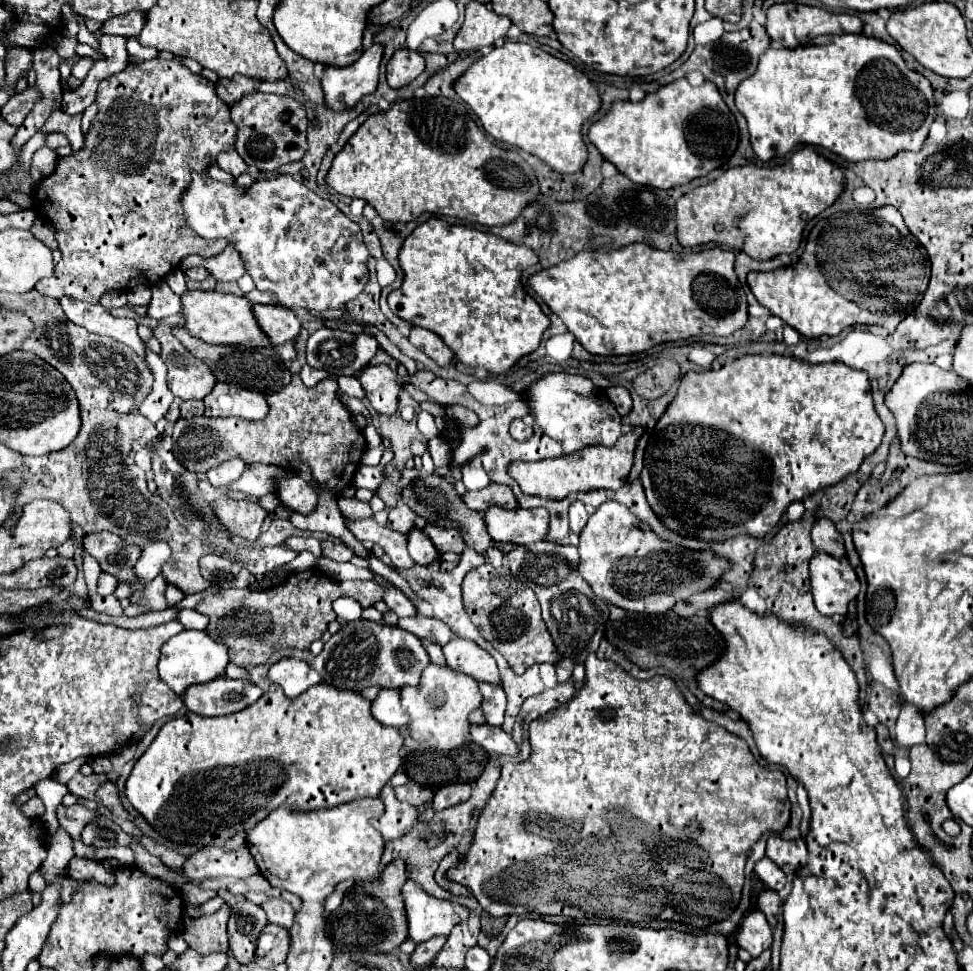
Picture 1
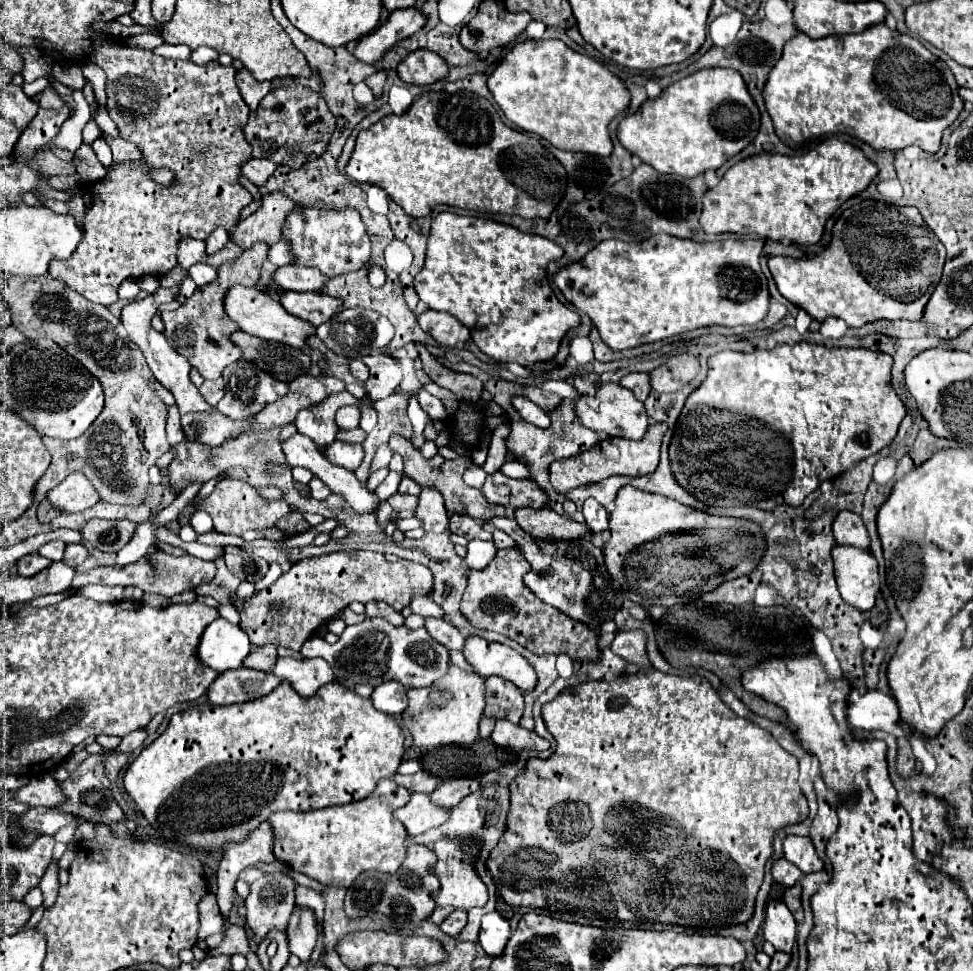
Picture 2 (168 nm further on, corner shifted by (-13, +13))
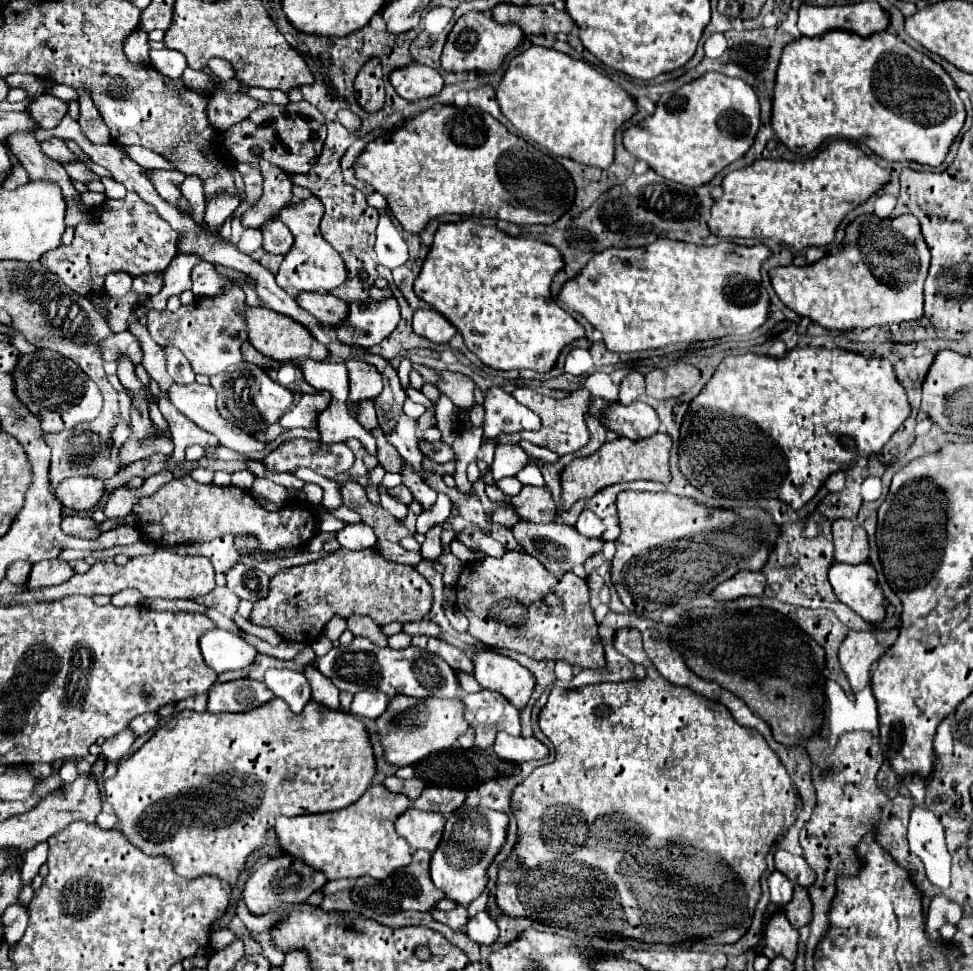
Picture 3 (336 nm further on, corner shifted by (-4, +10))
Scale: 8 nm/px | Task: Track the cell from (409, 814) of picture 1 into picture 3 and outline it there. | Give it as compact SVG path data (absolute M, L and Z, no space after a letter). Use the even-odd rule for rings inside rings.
M411 807L409 811L397 817L395 831L409 843L413 851L417 849L433 851L441 841L445 819L447 819L445 815L417 811L415 807Z

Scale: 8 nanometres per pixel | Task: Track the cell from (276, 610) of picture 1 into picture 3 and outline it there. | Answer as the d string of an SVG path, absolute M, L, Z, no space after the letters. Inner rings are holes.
M375 547L361 551L339 549L313 563L279 571L269 583L269 595L253 605L249 621L259 627L273 627L285 639L309 639L309 643L313 643L333 615L369 615L379 625L391 621L407 623L423 619L431 603L433 589L415 567L387 563Z

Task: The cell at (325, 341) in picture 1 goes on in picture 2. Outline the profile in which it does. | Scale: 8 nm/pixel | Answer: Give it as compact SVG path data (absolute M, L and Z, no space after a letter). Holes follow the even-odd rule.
M346 308L342 312L338 312L334 318L330 318L328 322L320 324L316 328L316 334L326 342L326 346L332 352L354 360L354 358L362 358L366 354L374 354L374 352L380 352L382 348L386 348L390 344L390 340L394 338L394 326L390 324L388 318L380 316L374 310Z

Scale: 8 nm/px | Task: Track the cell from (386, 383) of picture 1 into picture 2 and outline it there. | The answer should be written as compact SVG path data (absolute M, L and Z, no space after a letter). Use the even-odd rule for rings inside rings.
M372 354L372 356L364 356L362 360L370 368L370 376L364 382L368 398L372 402L378 402L394 394L398 384L402 382L402 370L398 368L396 360L386 354Z

